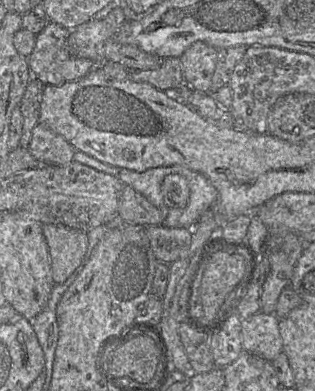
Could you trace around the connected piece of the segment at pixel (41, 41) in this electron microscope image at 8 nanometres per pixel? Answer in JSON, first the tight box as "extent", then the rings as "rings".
{"extent":[28,21,97,85],"rings":[[[48,21],[44,29],[36,35],[35,46],[28,56],[28,65],[33,77],[44,85],[61,85],[88,74],[97,65],[89,59],[74,56],[68,48],[67,40],[71,30]]]}

